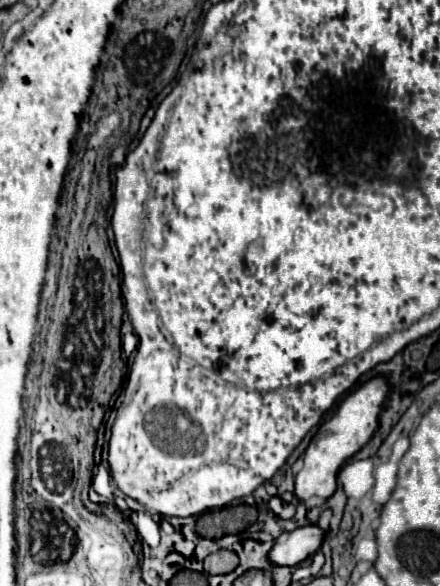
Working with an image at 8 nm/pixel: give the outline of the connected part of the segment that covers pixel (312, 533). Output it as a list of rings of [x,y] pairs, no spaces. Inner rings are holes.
[[[304,525],[288,535],[282,533],[270,551],[270,561],[276,565],[298,565],[320,549],[324,537],[326,529],[320,525]]]

